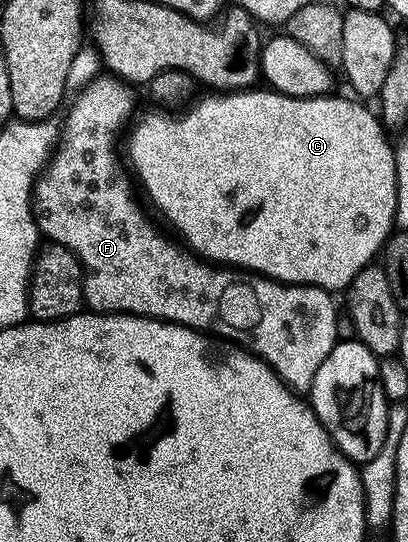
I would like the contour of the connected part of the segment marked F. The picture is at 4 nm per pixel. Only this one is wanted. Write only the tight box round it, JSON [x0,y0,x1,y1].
[31,84,341,394]

